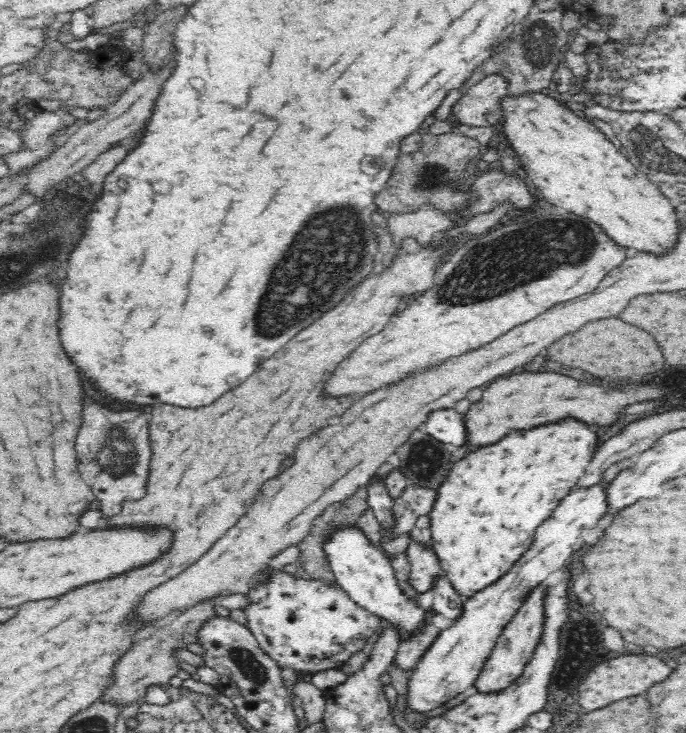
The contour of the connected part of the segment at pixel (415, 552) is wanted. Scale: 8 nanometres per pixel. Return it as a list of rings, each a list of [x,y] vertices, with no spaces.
[[[411,541],[408,548],[410,557],[409,586],[418,592],[425,593],[433,585],[436,575],[443,573],[440,570],[439,560],[430,546]]]

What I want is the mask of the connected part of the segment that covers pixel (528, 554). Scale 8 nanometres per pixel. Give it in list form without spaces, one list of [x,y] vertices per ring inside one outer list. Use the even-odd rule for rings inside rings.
[[[602,480],[593,485],[574,488],[560,500],[552,516],[536,529],[532,546],[514,564],[514,568],[502,576],[499,582],[490,584],[471,599],[464,600],[460,616],[452,626],[440,630],[429,650],[419,658],[409,674],[406,696],[409,712],[424,715],[430,710],[442,708],[468,688],[474,688],[502,629],[512,620],[512,615],[520,608],[527,592],[554,570],[565,569],[574,551],[586,550],[580,532],[585,528],[594,528],[598,520],[610,513],[611,506],[606,495],[608,486]]]

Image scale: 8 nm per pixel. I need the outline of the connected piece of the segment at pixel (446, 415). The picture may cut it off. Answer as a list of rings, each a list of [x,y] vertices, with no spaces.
[[[436,409],[421,426],[422,432],[453,448],[469,444],[464,416],[452,409]]]

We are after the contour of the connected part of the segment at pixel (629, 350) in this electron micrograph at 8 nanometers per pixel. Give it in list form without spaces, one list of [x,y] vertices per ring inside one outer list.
[[[604,318],[604,320],[590,320],[580,330],[562,336],[558,342],[548,346],[548,352],[556,358],[556,362],[580,368],[584,372],[596,376],[616,376],[616,378],[630,378],[634,374],[650,374],[664,368],[666,360],[664,354],[654,340],[652,334],[622,322],[620,318]]]

